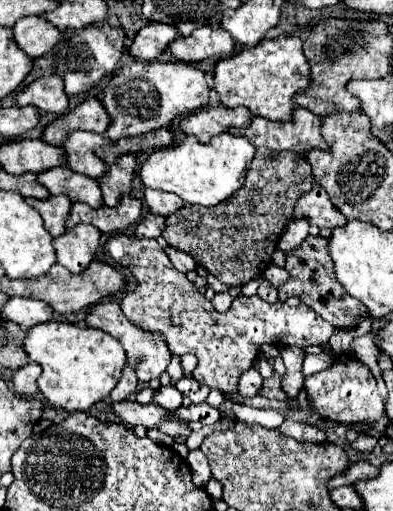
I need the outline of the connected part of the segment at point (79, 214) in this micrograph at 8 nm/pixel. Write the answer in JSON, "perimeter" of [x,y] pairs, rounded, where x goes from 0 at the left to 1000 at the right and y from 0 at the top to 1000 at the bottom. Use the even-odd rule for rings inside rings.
{"perimeter":[[[313,384],[293,407],[232,407],[221,399],[191,395],[165,431],[165,442],[186,446],[191,438],[232,438],[252,446],[262,458],[313,454],[323,442],[344,438],[359,427],[359,407],[364,399],[338,384]]]}

